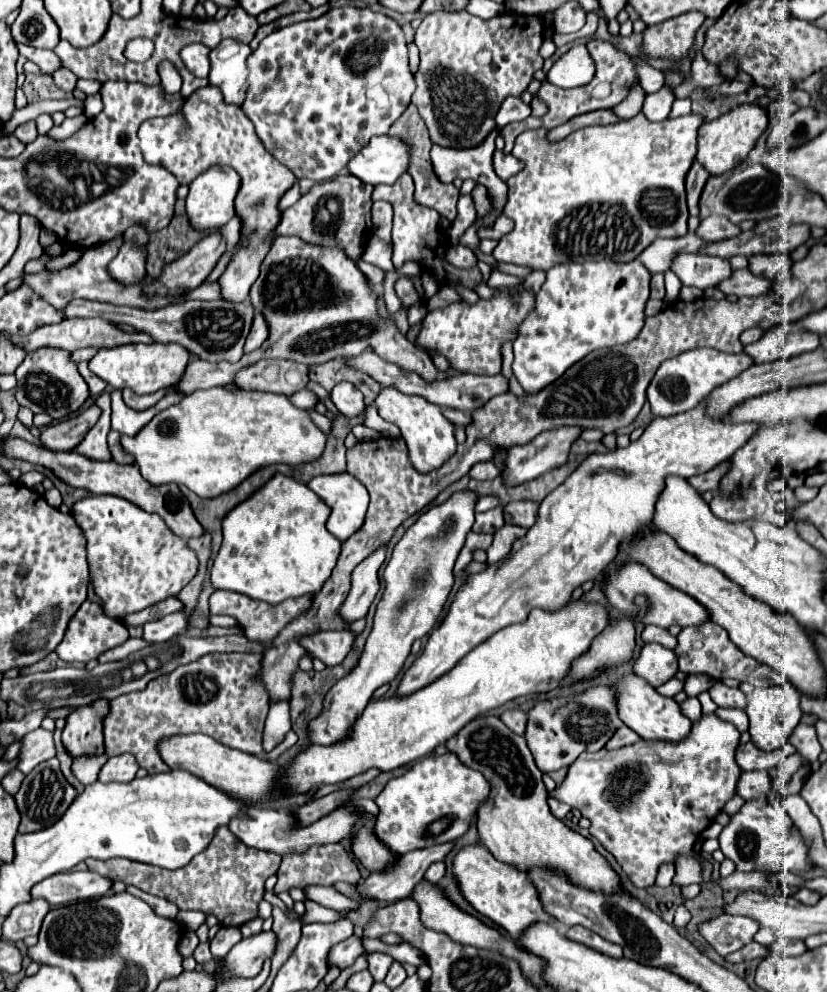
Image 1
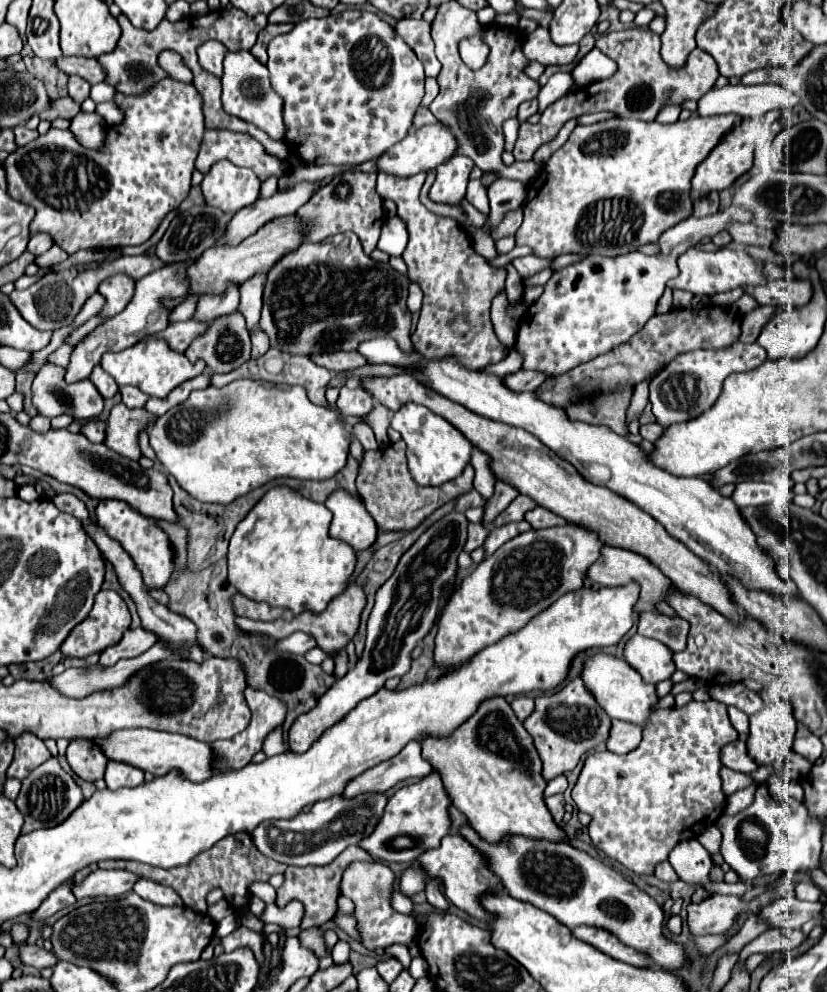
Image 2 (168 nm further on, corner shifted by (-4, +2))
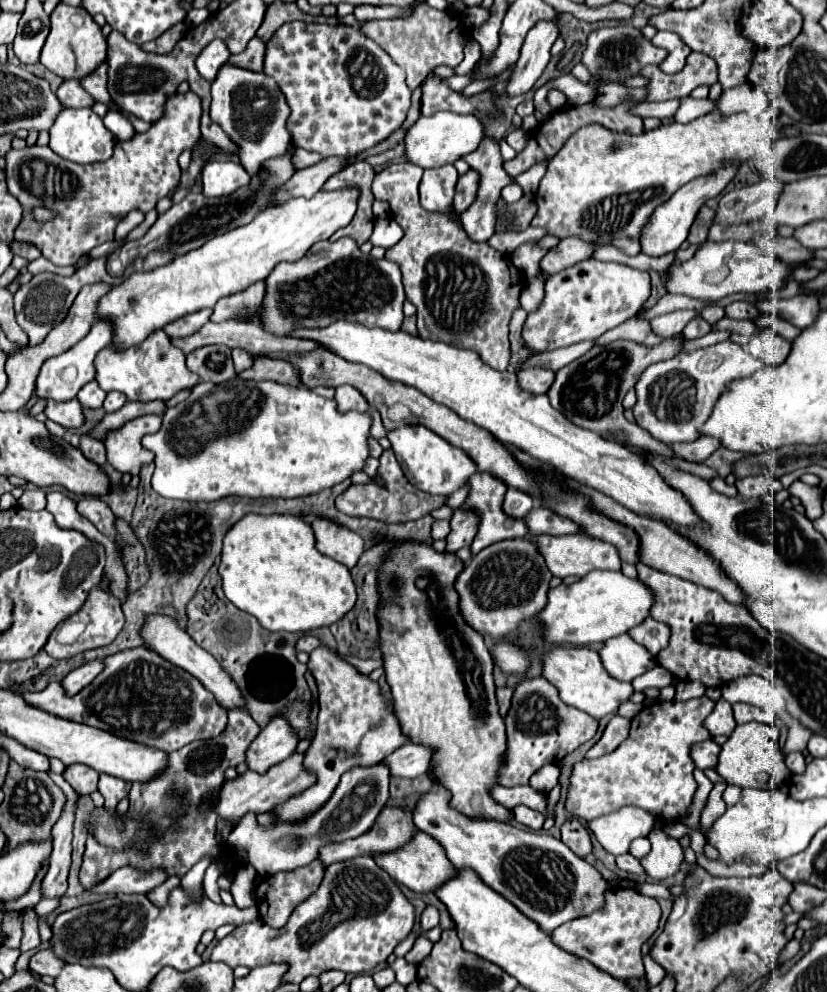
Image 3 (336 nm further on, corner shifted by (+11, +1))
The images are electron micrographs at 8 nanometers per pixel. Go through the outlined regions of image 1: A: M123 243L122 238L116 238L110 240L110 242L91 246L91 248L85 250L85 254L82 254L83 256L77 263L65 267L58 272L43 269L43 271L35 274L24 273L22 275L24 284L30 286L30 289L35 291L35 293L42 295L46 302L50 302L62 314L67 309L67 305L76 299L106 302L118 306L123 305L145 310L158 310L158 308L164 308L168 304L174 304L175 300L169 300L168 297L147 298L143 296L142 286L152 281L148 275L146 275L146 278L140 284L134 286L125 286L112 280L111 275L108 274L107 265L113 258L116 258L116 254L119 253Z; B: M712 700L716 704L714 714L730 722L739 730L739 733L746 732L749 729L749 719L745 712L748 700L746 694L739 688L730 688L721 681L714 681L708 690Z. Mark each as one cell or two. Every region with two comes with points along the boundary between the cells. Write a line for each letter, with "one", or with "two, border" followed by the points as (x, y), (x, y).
A: one
B: two, border (716, 707), (739, 707), (744, 709)

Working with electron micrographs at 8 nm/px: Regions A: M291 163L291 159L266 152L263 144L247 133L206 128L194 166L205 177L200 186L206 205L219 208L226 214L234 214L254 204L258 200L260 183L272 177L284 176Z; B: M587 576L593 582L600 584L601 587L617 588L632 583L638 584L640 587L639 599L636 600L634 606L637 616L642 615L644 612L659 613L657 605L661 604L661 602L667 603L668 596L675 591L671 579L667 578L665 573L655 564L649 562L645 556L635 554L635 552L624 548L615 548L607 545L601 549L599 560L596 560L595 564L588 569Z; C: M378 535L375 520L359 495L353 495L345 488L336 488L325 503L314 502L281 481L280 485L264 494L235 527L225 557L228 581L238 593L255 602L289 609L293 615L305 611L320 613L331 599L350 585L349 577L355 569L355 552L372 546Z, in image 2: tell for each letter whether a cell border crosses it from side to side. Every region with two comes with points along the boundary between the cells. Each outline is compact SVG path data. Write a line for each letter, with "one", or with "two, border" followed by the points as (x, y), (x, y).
A: two, border (205, 174), (219, 159), (228, 159), (236, 165), (248, 168), (260, 182)
B: one
C: two, border (324, 503), (332, 514), (328, 532), (333, 537), (338, 537), (345, 541), (355, 551)

